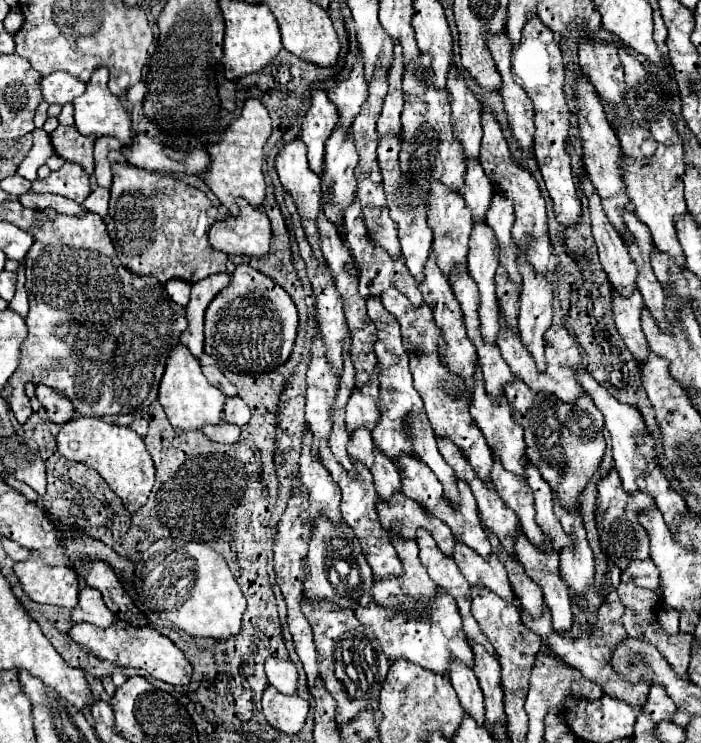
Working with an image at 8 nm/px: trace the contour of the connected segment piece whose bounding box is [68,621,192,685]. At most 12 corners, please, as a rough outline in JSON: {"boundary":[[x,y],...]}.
{"boundary":[[76,623],[70,639],[98,659],[186,685],[192,665],[158,631]]}

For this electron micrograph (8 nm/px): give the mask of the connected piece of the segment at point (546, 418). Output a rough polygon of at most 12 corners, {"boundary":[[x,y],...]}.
{"boundary":[[520,383],[504,395],[528,459],[576,507],[606,449],[588,395],[560,403]]}

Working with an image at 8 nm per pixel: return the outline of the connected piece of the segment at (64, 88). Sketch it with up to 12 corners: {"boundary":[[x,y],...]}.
{"boundary":[[64,71],[42,79],[48,103],[70,103],[86,85]]}

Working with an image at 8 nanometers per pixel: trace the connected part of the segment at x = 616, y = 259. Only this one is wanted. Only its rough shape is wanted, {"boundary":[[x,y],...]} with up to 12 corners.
{"boundary":[[580,175],[592,235],[610,285],[636,289],[636,265],[602,209],[596,187]]}

